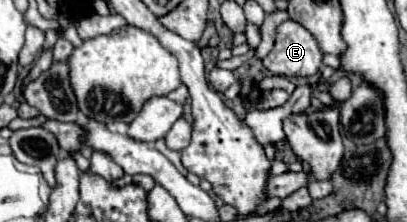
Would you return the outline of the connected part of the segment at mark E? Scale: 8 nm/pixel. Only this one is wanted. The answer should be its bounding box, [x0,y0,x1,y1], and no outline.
[263,20,321,76]

